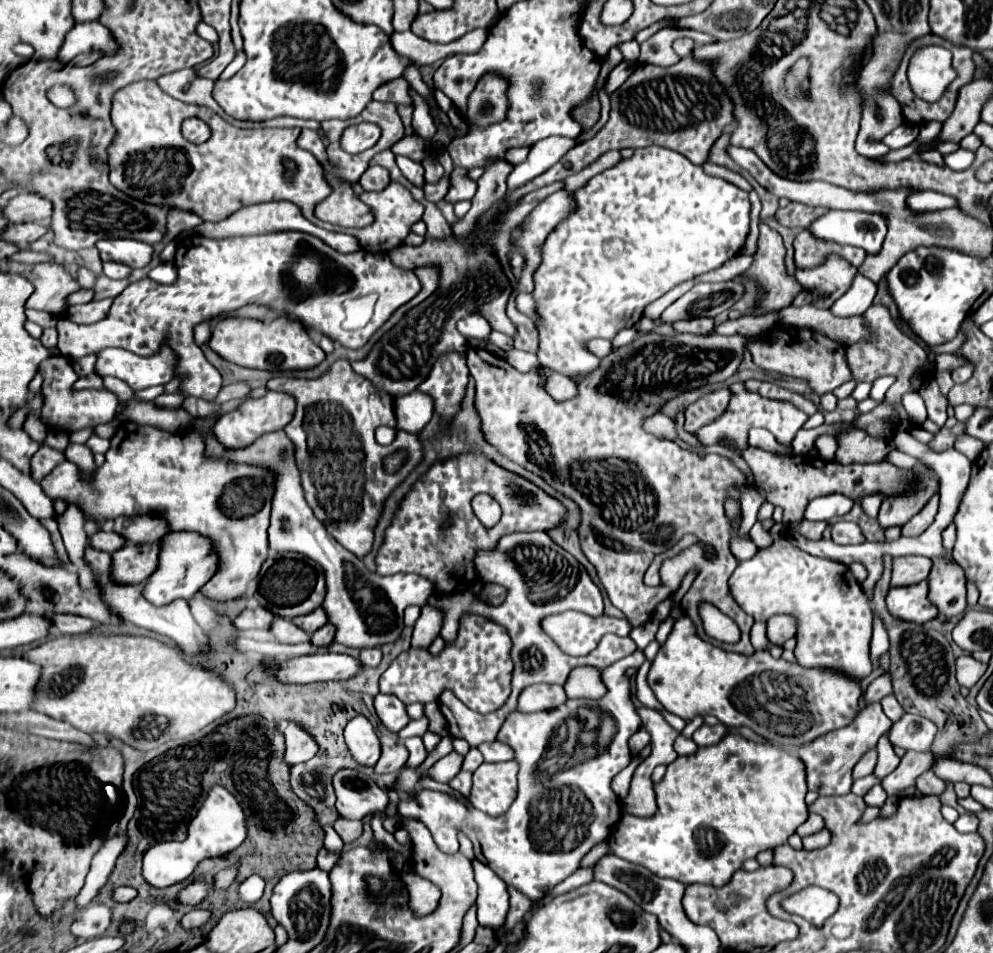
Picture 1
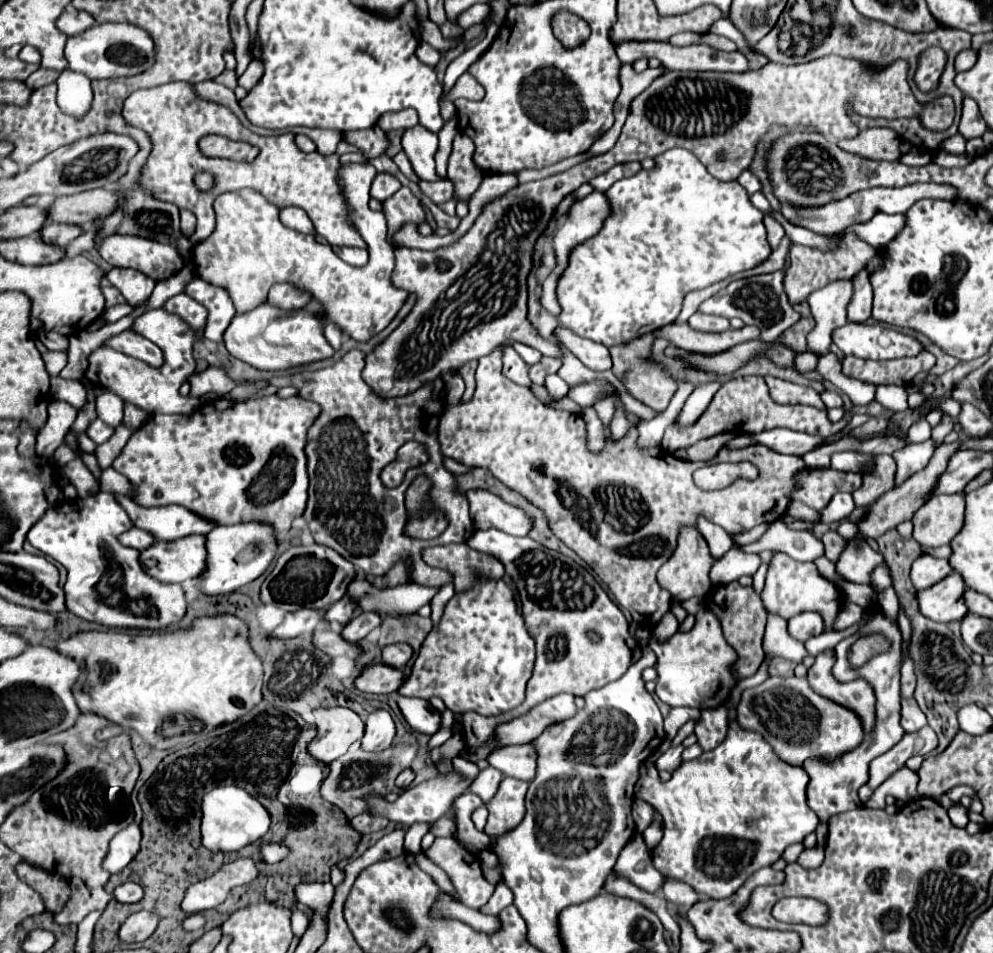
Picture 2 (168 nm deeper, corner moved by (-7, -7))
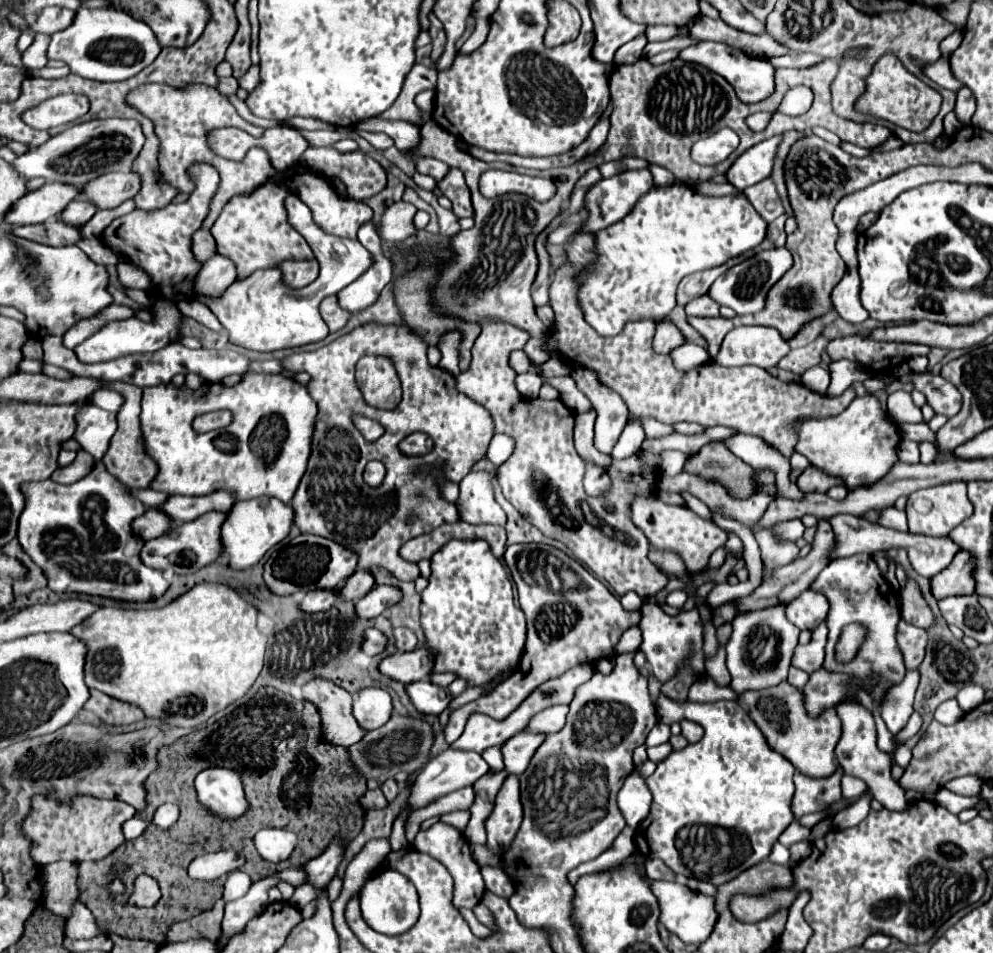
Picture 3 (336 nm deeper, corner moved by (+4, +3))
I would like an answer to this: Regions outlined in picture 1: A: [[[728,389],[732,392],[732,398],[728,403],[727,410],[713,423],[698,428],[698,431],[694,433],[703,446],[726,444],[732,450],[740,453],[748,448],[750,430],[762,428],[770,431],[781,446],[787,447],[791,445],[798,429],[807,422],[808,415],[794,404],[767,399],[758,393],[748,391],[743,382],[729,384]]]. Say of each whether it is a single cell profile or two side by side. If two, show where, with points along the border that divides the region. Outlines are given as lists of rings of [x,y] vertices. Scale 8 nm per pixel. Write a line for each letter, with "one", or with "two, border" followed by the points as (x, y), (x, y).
A: one

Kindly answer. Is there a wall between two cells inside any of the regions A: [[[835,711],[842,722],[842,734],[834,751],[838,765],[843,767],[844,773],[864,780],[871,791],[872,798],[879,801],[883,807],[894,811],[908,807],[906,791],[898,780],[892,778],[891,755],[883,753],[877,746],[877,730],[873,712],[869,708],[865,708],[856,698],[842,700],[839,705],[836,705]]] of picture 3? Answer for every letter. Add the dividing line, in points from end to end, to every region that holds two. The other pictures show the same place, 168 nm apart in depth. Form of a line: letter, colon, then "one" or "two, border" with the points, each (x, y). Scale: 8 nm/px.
A: one

